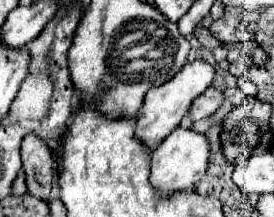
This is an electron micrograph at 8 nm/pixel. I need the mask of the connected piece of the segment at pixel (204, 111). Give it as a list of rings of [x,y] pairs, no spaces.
[[[209,89],[205,95],[201,95],[201,99],[195,99],[193,101],[193,107],[191,107],[191,121],[199,121],[199,119],[205,119],[209,117],[211,113],[215,113],[221,105],[225,103],[225,93],[223,89]]]

